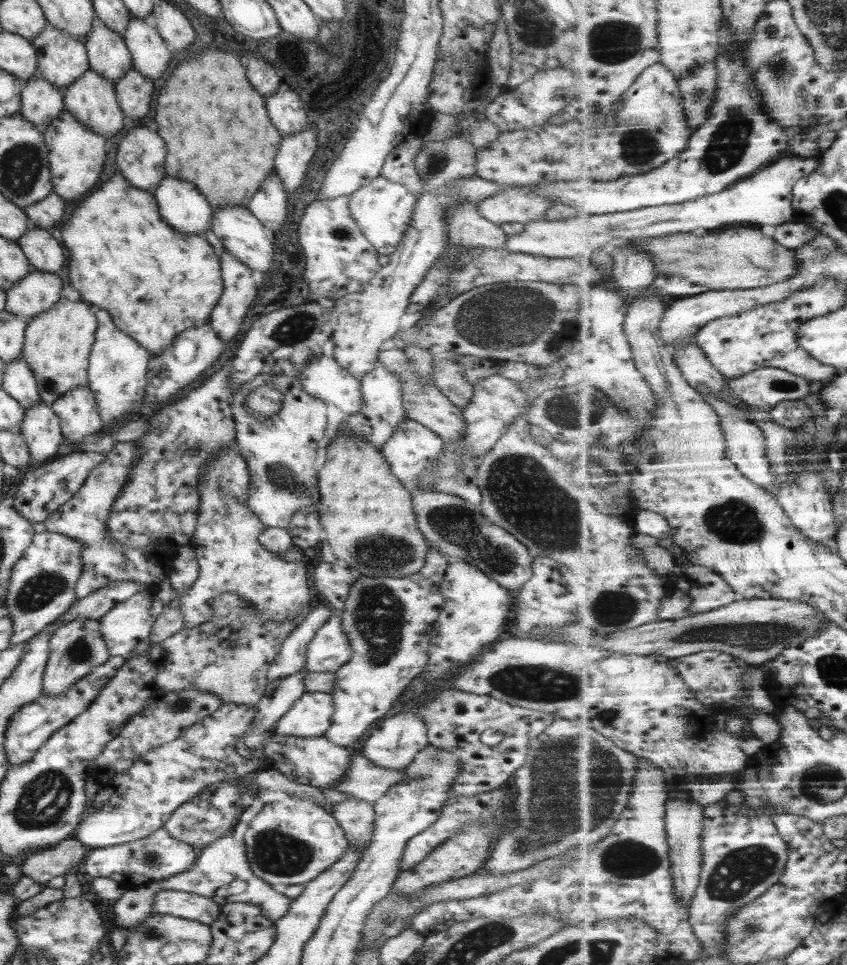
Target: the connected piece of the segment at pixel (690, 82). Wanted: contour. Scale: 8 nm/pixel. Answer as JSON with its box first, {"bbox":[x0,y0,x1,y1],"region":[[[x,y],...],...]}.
{"bbox":[678,60,717,133],"region":[[[715,60],[703,64],[695,74],[678,79],[684,98],[684,111],[693,133],[708,121],[710,110],[716,103],[717,79]]]}

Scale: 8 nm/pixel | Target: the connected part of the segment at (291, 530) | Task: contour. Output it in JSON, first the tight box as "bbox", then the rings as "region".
{"bbox":[285,514,325,550],"region":[[[295,514],[285,528],[291,542],[300,550],[313,550],[320,546],[325,531],[317,522],[317,514]]]}

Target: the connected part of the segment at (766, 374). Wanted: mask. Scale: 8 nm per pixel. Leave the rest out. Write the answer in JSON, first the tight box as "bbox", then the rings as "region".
{"bbox":[724,368,816,411],"region":[[[761,368],[750,374],[725,379],[725,382],[728,388],[724,397],[737,397],[745,404],[764,411],[770,411],[776,404],[787,399],[803,399],[816,386],[781,368]]]}

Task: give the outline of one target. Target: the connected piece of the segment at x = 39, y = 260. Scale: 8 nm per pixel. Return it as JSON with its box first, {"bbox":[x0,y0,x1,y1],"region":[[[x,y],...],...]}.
{"bbox":[16,226,64,273],"region":[[[29,226],[17,239],[16,244],[33,269],[53,273],[62,272],[64,250],[59,246],[59,242],[52,238],[50,232]]]}

